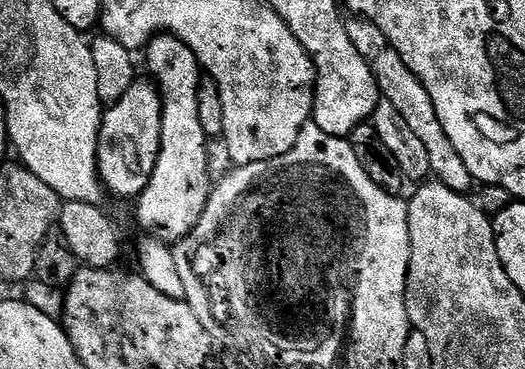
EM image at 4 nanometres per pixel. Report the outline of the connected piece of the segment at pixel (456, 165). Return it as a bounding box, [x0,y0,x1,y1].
[345,17,475,195]

